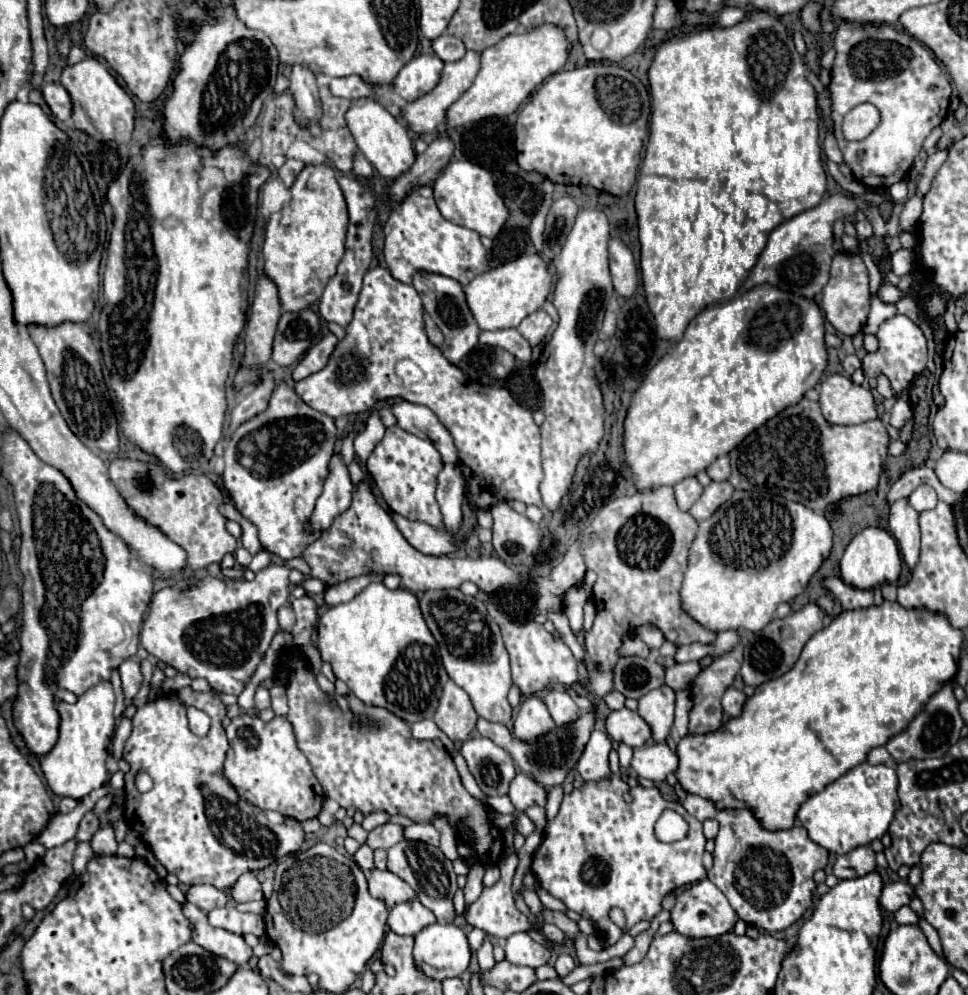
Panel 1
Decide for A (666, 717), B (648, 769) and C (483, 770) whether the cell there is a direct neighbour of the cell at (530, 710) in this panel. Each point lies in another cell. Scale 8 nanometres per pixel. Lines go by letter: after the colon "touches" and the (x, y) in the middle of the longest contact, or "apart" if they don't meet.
A: apart
B: apart
C: apart

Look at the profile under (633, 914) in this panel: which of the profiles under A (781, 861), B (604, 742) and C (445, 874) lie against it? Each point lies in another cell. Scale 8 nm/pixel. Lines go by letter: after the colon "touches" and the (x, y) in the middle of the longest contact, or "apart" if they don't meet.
A: touches (690, 813)
B: touches (597, 780)
C: apart

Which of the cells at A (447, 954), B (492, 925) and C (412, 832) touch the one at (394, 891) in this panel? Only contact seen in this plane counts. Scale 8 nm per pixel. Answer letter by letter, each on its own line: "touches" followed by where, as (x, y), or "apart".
A: apart
B: apart
C: apart

